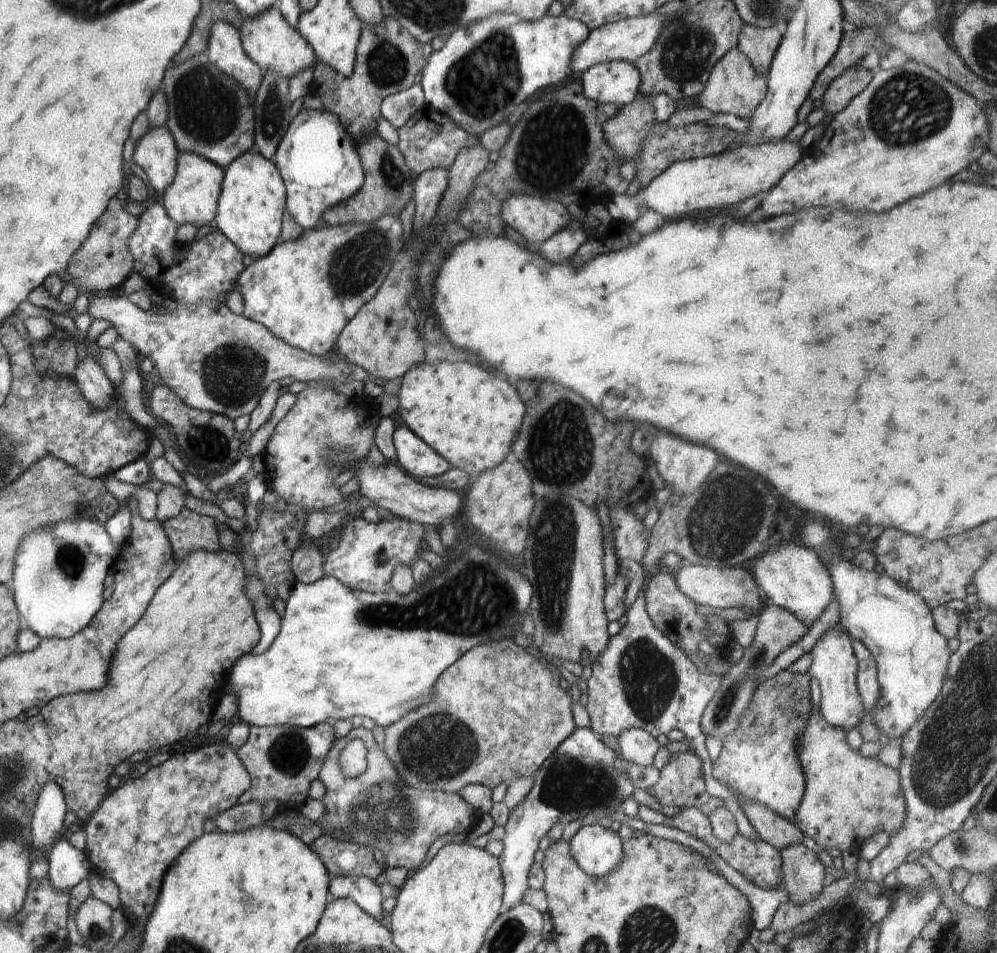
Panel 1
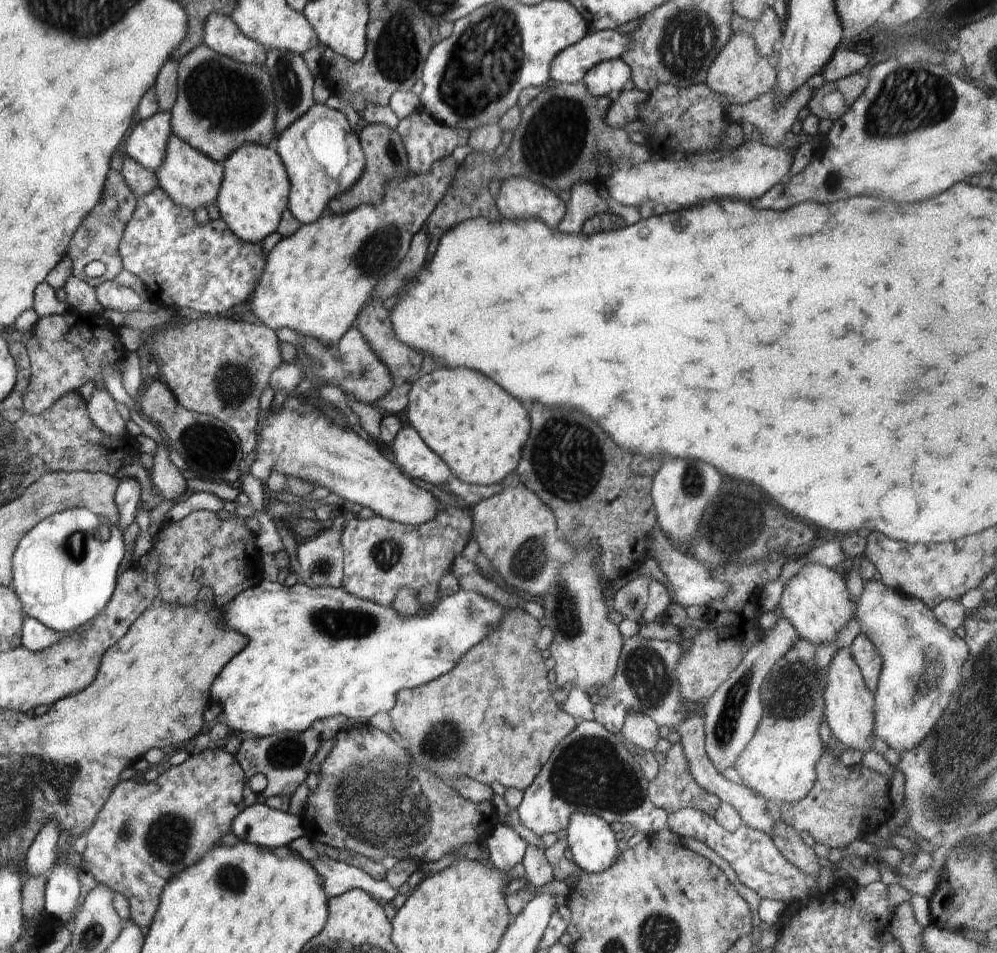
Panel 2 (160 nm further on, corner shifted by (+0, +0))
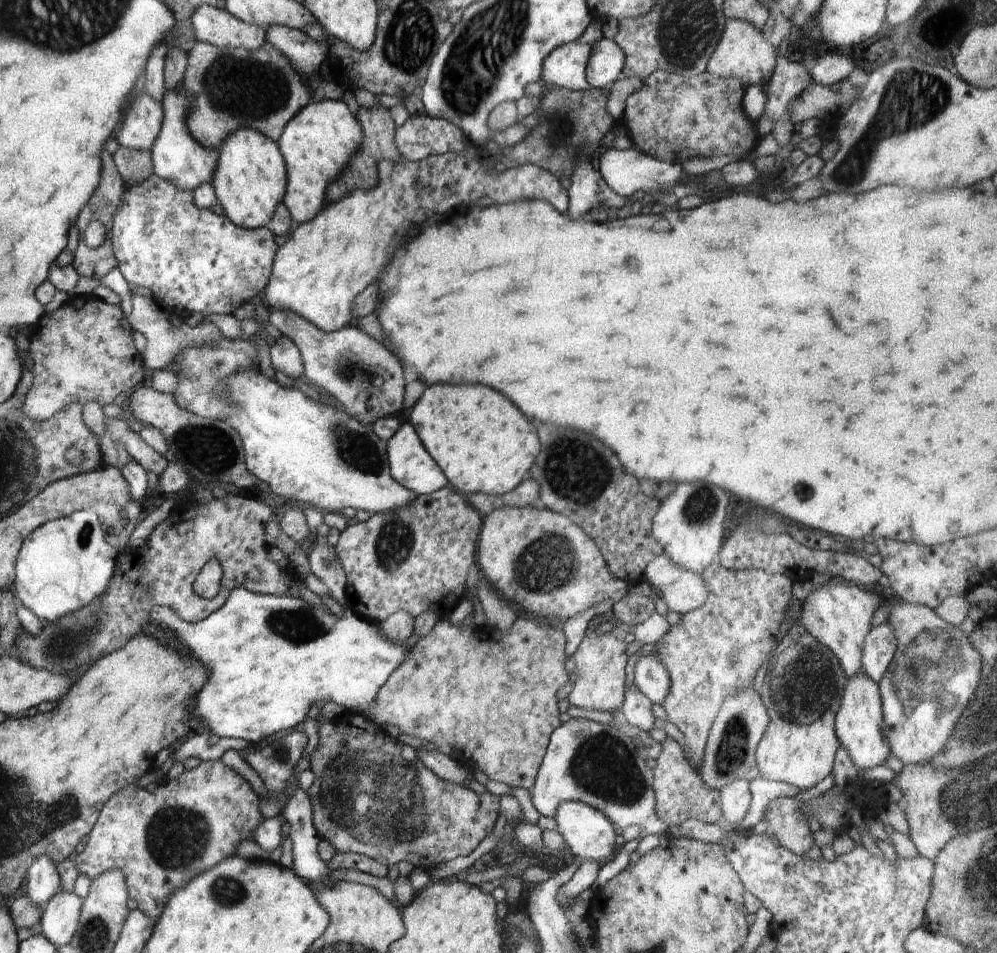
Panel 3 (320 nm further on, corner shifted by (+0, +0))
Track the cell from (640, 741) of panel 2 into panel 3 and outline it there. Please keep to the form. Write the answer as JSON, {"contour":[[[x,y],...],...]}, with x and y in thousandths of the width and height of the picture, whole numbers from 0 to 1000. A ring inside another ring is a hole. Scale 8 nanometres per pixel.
{"contour":[[[630,719],[627,722],[627,736],[623,743],[622,756],[651,768],[656,764],[658,754],[654,748],[654,739],[655,737],[652,737],[638,719]]]}

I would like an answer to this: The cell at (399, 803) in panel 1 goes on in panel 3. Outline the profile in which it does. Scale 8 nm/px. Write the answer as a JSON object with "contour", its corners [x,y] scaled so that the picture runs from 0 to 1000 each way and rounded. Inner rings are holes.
{"contour":[[[317,743],[314,750],[319,758],[320,780],[316,788],[310,793],[311,807],[316,812],[316,820],[309,828],[308,834],[314,846],[314,864],[317,868],[319,879],[329,881],[337,893],[361,895],[378,902],[381,907],[387,908],[407,902],[407,905],[411,905],[411,907],[420,909],[430,915],[438,909],[441,909],[441,907],[445,907],[445,905],[451,905],[451,902],[458,898],[471,896],[487,877],[491,877],[494,874],[498,856],[502,853],[499,834],[490,832],[489,830],[476,832],[467,824],[444,820],[439,813],[436,813],[425,804],[425,801],[420,796],[419,789],[414,784],[403,781],[400,776],[396,776],[389,770],[386,763],[378,761],[374,756],[371,756],[361,747],[346,746],[337,753],[325,754],[323,752],[321,754],[321,751],[318,749],[319,745],[320,743]]]}

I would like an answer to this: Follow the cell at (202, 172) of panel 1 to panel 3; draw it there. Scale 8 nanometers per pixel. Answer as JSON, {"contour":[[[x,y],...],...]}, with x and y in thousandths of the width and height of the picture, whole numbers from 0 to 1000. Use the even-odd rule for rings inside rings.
{"contour":[[[185,91],[165,93],[163,110],[163,132],[150,157],[153,180],[161,188],[176,193],[183,199],[194,200],[204,191],[212,191],[218,170],[220,156],[206,156],[189,136],[187,125],[194,112],[195,103]]]}

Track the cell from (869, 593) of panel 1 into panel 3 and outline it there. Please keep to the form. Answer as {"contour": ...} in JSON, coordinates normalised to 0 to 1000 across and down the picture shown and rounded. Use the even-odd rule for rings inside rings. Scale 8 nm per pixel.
{"contour":[[[909,632],[895,636],[889,654],[896,657],[900,681],[882,720],[886,741],[886,771],[893,787],[906,802],[929,803],[942,792],[955,772],[959,756],[967,747],[983,714],[984,686],[974,677],[963,658],[944,650],[938,639]]]}

